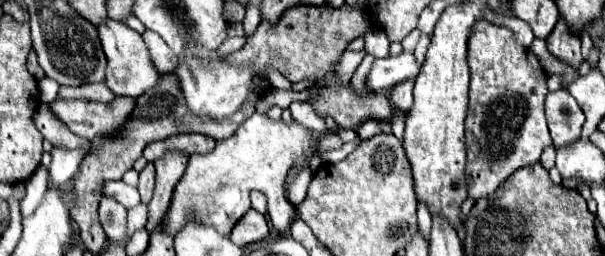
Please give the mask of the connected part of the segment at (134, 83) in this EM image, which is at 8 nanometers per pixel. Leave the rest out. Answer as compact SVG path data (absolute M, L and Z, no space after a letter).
M106 20L98 26L98 34L100 34L100 42L102 48L106 52L106 86L114 92L114 96L130 96L130 98L138 98L140 94L144 94L146 90L150 90L152 86L156 86L160 72L156 70L150 52L142 40L142 36L128 28L124 22L116 22L116 20Z

